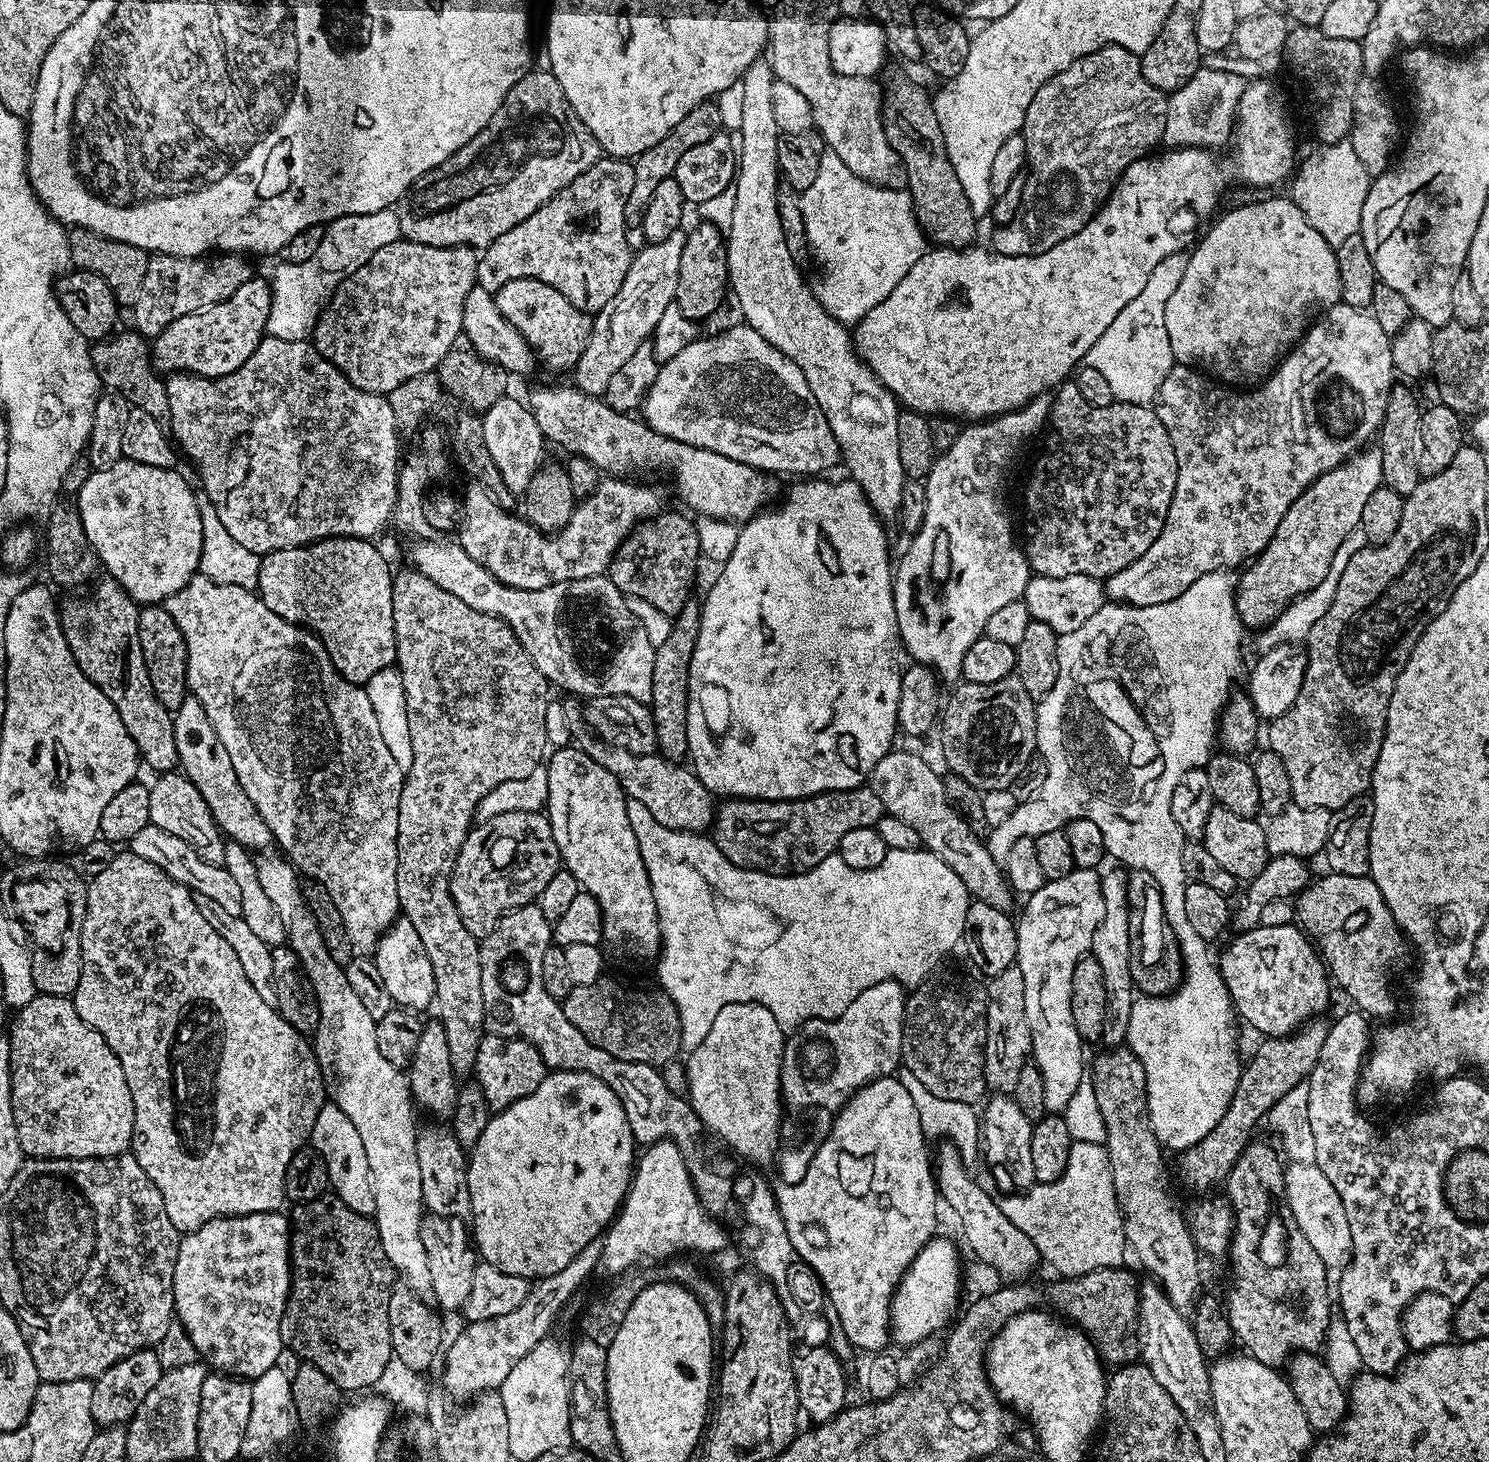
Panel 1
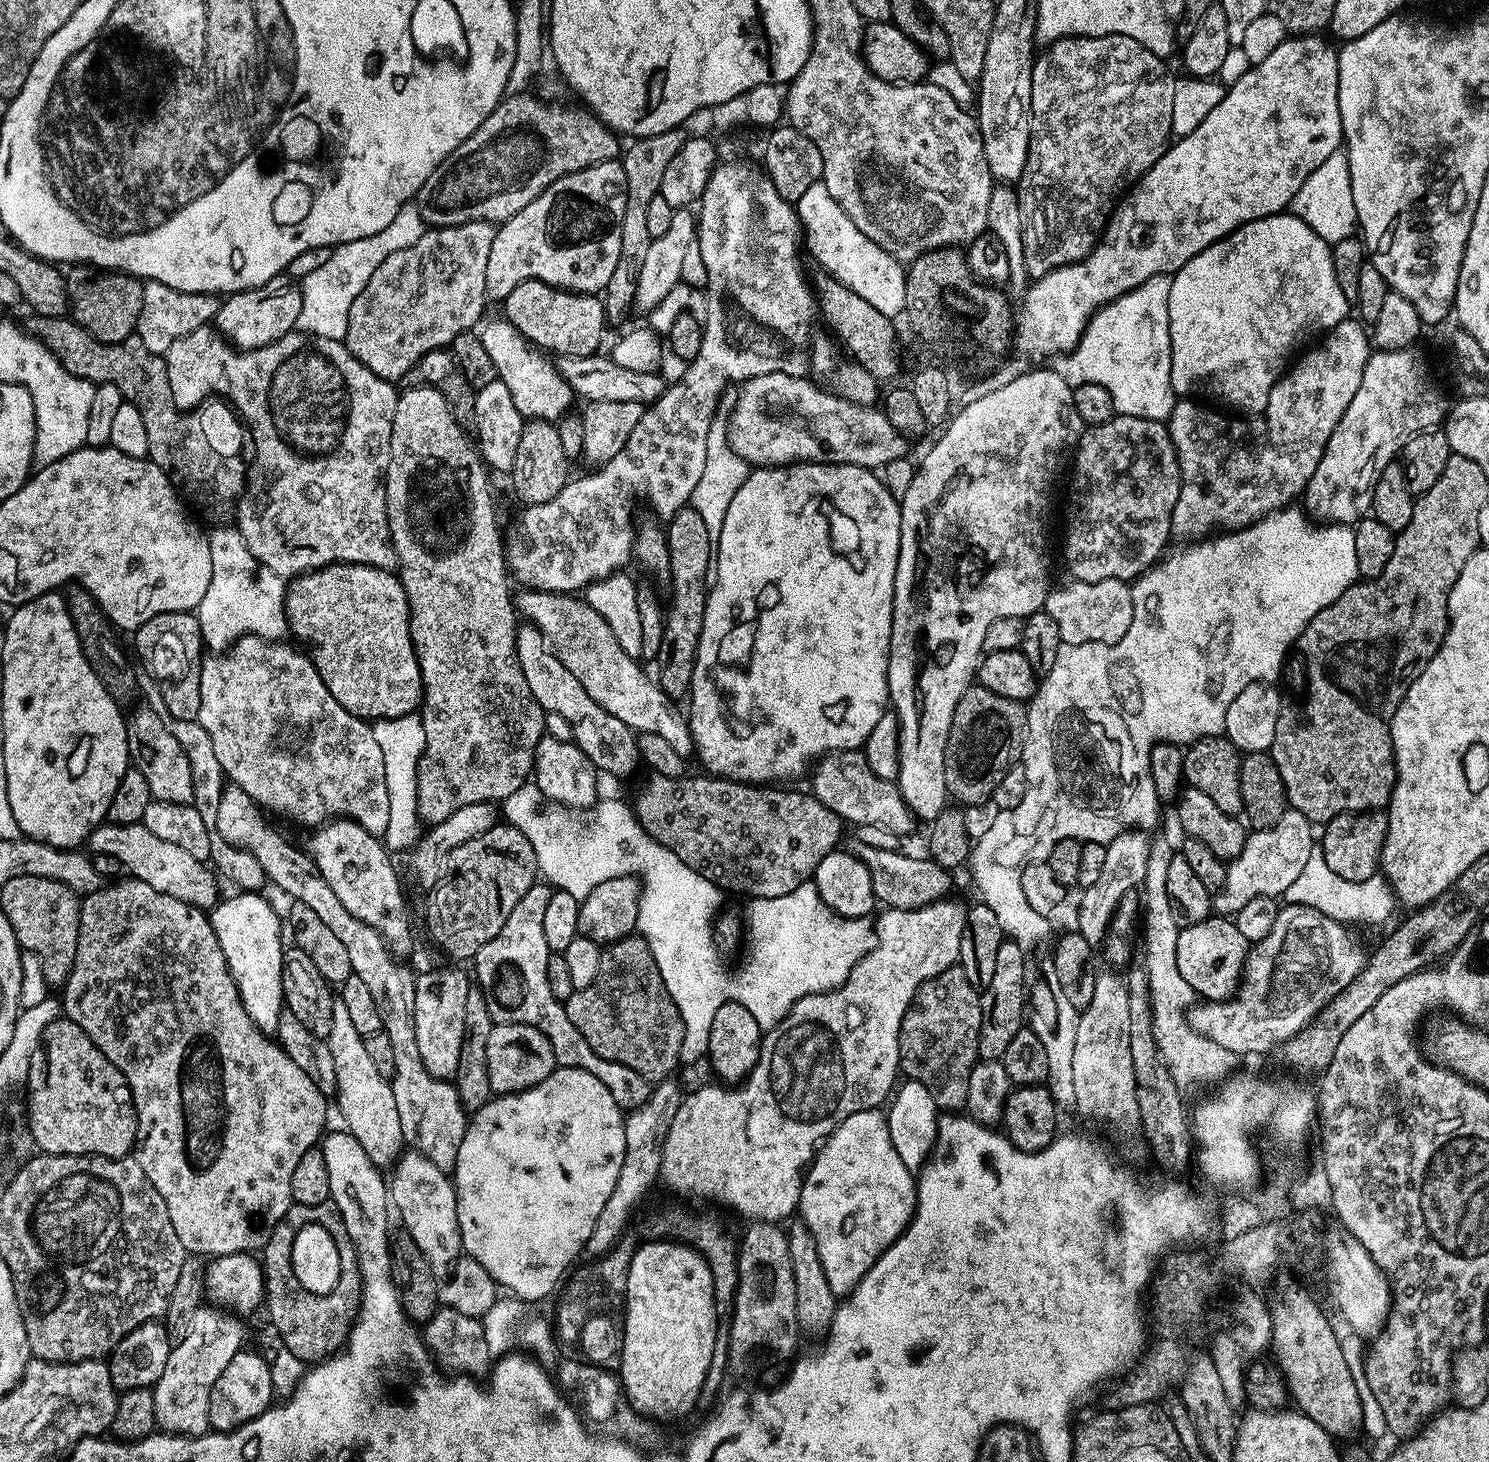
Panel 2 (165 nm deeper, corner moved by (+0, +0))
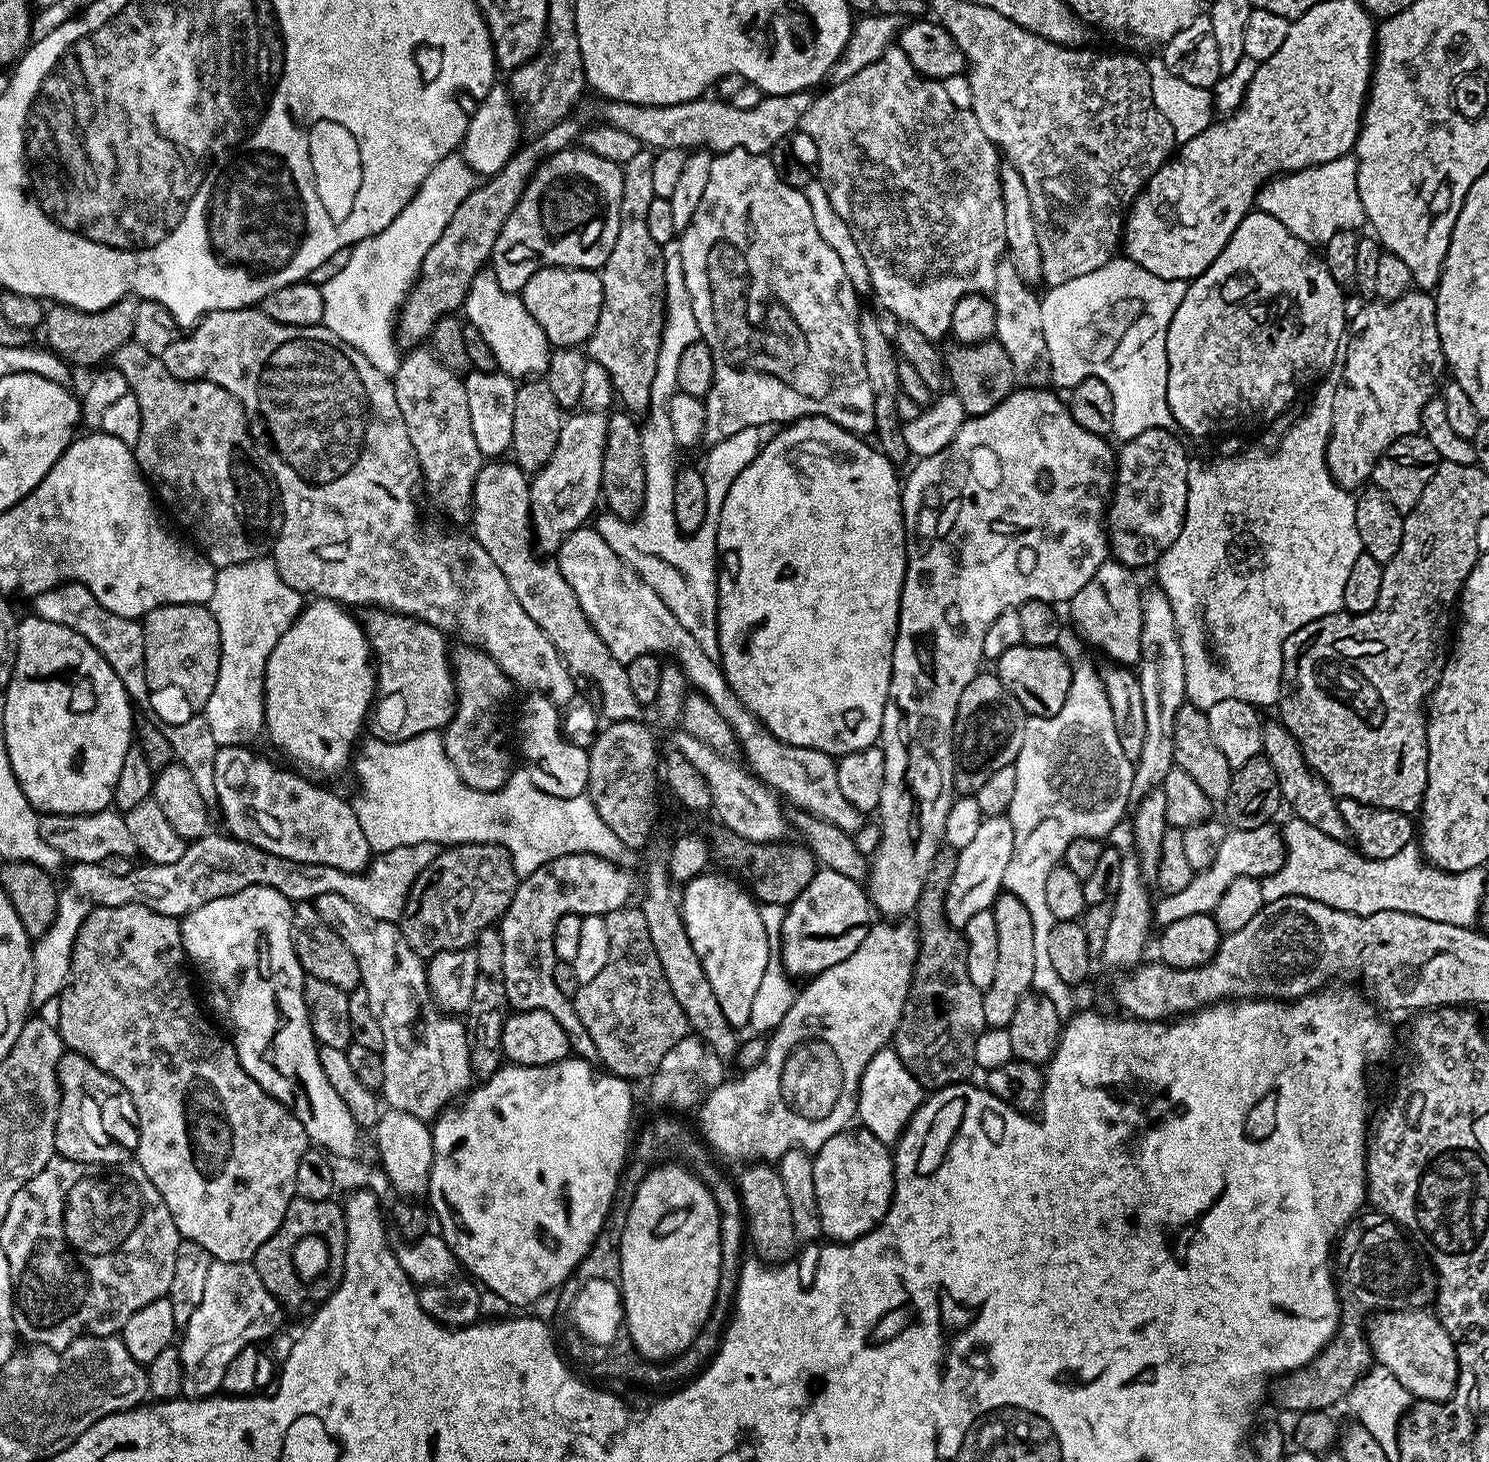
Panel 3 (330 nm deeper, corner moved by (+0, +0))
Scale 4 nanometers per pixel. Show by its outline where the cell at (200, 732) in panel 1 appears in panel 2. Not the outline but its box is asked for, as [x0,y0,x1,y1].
[218,782,470,1170]

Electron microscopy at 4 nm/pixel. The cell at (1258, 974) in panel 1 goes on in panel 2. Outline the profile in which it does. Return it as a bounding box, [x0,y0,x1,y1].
[1178,914,1250,1001]

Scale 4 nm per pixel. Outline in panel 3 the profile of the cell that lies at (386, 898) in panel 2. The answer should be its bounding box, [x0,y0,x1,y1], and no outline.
[216,744,374,873]

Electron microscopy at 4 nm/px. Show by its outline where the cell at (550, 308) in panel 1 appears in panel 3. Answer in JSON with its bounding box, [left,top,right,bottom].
[518,268,604,348]

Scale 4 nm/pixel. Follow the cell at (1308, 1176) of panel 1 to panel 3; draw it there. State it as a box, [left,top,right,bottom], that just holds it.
[1367,1310,1458,1402]

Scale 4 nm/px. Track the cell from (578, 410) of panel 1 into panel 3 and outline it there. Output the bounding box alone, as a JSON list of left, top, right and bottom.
[462,270,550,382]

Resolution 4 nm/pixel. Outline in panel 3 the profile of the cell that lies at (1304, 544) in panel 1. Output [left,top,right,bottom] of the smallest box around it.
[1326,290,1446,490]

